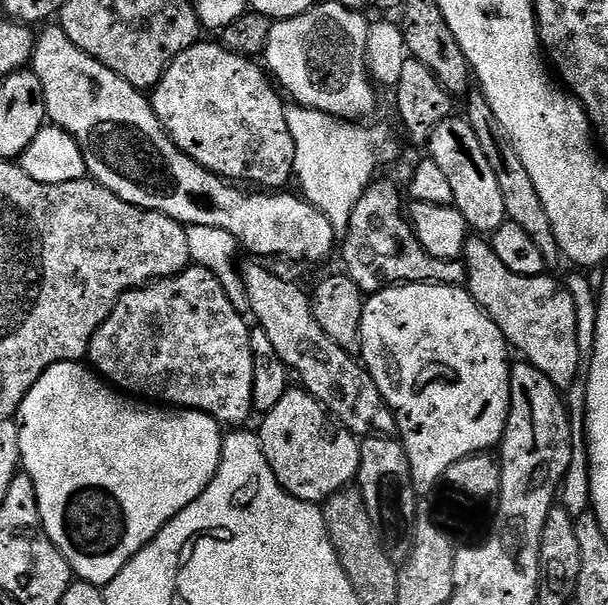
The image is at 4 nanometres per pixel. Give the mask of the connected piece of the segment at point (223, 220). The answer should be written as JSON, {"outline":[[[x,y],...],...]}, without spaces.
{"outline":[[[47,25],[42,28],[43,32],[38,32],[35,41],[35,53],[31,57],[30,66],[33,68],[37,81],[41,81],[41,89],[45,89],[45,105],[47,106],[48,120],[54,126],[60,127],[65,133],[69,133],[76,141],[81,149],[81,153],[85,157],[85,165],[87,166],[87,175],[94,179],[96,183],[105,185],[105,189],[109,189],[109,193],[117,193],[117,197],[121,201],[129,201],[129,205],[137,205],[146,211],[156,211],[162,215],[168,215],[170,219],[192,227],[193,225],[209,225],[221,229],[225,233],[233,233],[233,237],[244,248],[247,247],[255,255],[284,255],[287,259],[308,259],[311,263],[319,263],[322,259],[327,258],[331,253],[331,246],[336,246],[337,233],[329,221],[323,216],[314,205],[307,202],[306,199],[295,195],[275,195],[279,193],[267,193],[271,195],[246,195],[243,191],[238,191],[238,186],[232,185],[230,182],[224,181],[220,176],[214,175],[211,171],[205,170],[201,165],[197,165],[197,161],[193,161],[190,157],[178,147],[169,136],[166,129],[161,125],[161,121],[155,116],[155,109],[152,100],[148,98],[144,92],[139,91],[133,85],[129,85],[129,81],[125,81],[121,77],[117,77],[117,73],[113,73],[113,69],[109,69],[105,65],[101,65],[101,61],[97,61],[93,57],[89,57],[89,53],[85,53],[81,49],[77,49],[77,45],[73,45],[73,41],[69,41],[69,37],[58,25]]]}

